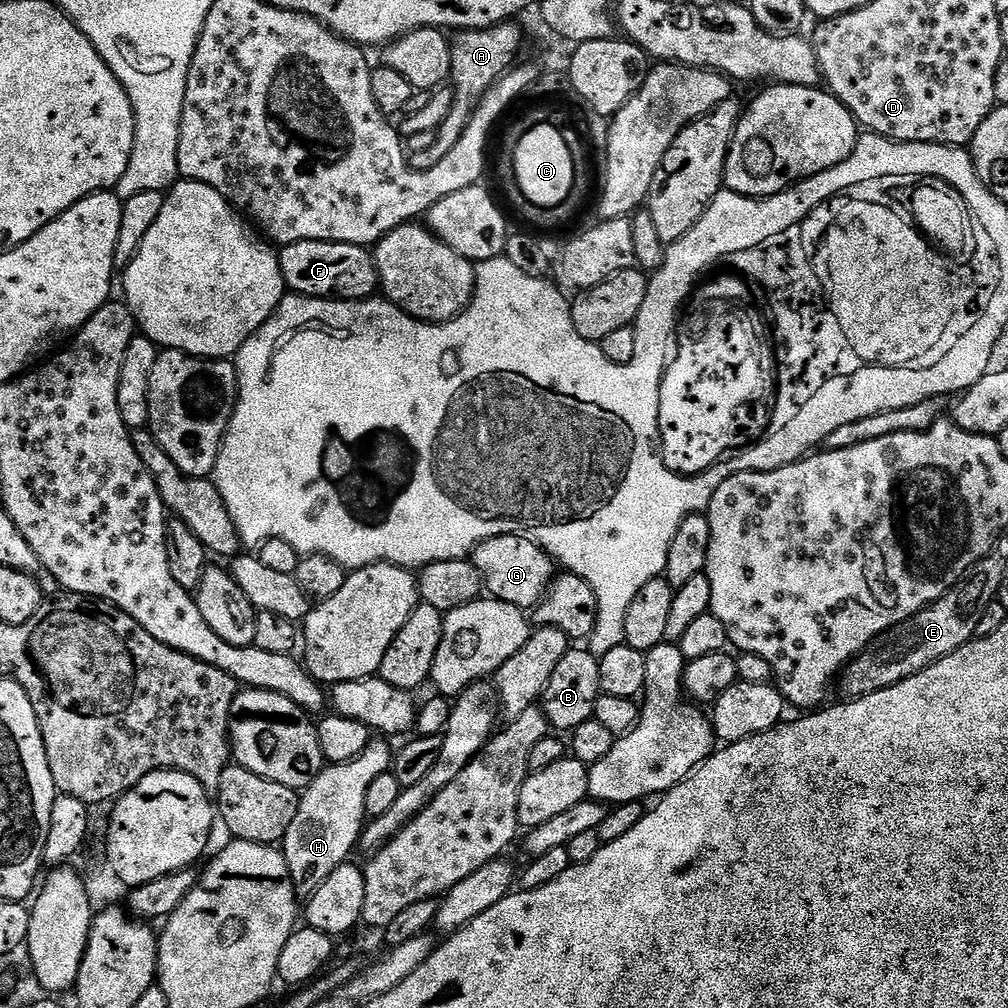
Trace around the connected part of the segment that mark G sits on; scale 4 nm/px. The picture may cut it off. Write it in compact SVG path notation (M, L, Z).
M495 536L484 540L476 547L470 559L489 597L525 610L535 609L554 579L552 557L534 541L521 536Z

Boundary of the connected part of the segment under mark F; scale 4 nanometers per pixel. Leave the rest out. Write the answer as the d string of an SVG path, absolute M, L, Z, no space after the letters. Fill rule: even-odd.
M307 240L283 245L278 255L285 285L293 293L338 300L366 300L377 295L380 276L376 273L373 253L367 247Z

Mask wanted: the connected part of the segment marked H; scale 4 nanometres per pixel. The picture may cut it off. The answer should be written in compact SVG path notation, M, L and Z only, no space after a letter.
M384 738L369 739L366 750L362 750L358 758L341 764L328 764L318 778L300 792L298 814L294 814L294 822L290 822L290 830L286 830L282 841L297 901L307 902L314 890L318 890L318 886L338 870L338 866L349 863L351 856L348 855L357 851L360 833L366 827L370 782L392 767L394 748L388 744L391 743Z

